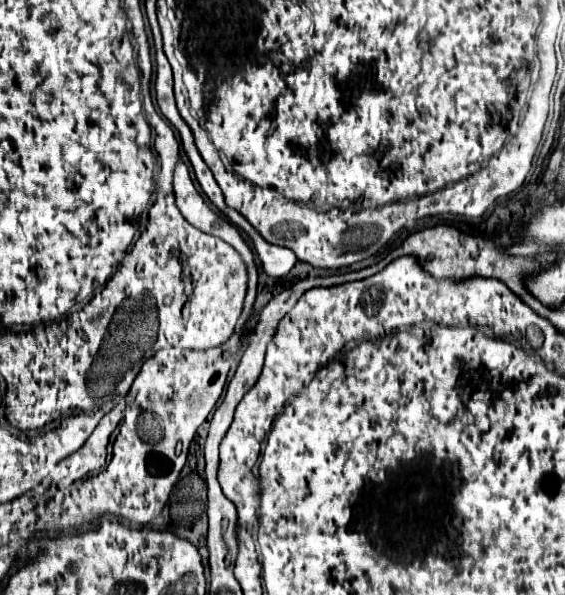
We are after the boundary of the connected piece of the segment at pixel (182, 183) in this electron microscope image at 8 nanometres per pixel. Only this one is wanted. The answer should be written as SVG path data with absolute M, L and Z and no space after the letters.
M183 161L177 163L175 167L175 175L173 175L173 193L175 193L175 203L181 211L181 215L197 229L201 229L203 233L215 235L219 239L223 239L225 243L229 243L231 247L235 247L235 251L239 251L243 263L247 265L247 273L249 273L249 281L257 281L257 265L253 259L251 249L247 247L247 243L243 241L243 237L239 235L237 227L233 223L227 221L227 217L215 213L199 195L199 191L195 189L189 171L185 167Z

